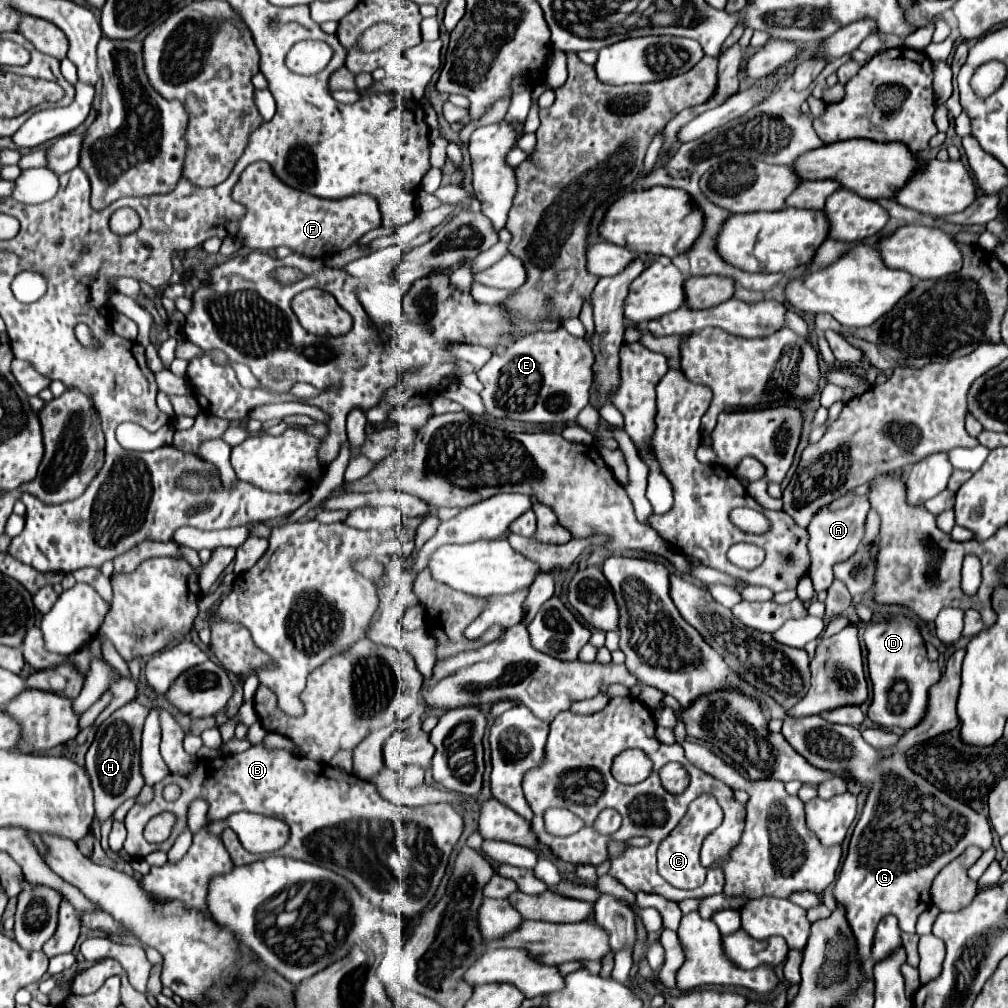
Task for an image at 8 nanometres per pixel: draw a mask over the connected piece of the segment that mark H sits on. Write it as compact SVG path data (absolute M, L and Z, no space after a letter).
M126 704L96 730L96 738L86 754L86 772L92 780L96 818L100 818L100 822L110 818L124 800L138 796L144 786L144 778L140 774L140 736L144 718L146 710L142 704Z

